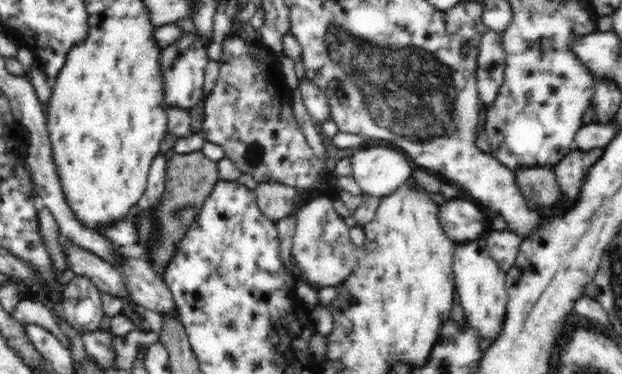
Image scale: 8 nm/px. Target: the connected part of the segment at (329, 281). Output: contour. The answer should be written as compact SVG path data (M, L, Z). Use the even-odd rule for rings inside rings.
M321 196L305 204L296 214L292 258L301 269L304 280L316 290L343 283L357 266L357 247L351 241L350 228L343 219L335 211L333 200Z

